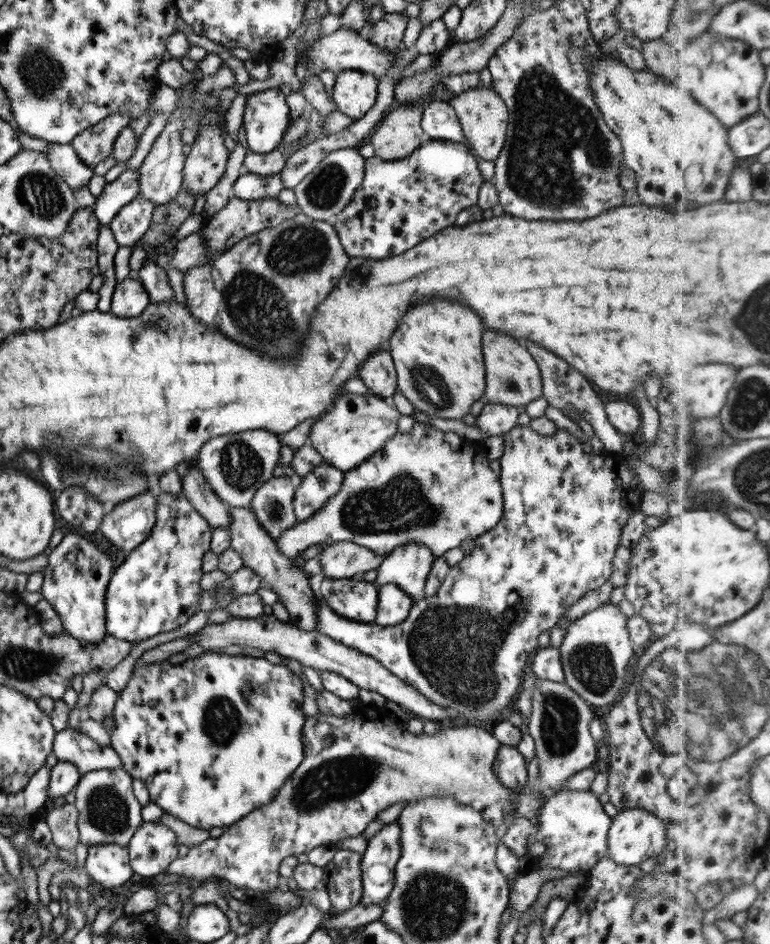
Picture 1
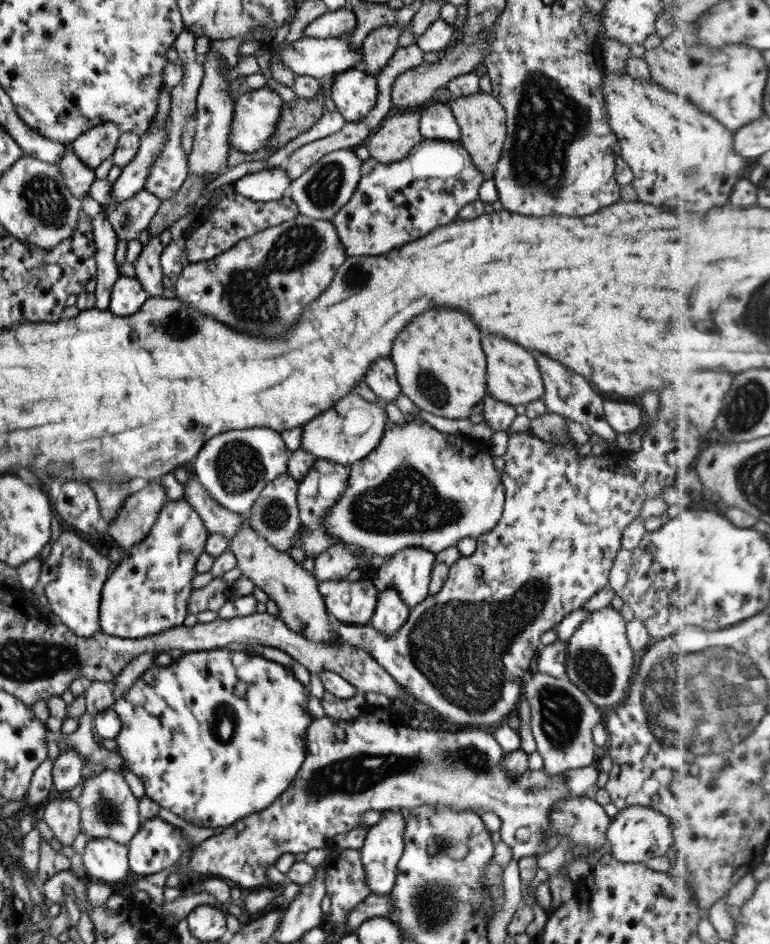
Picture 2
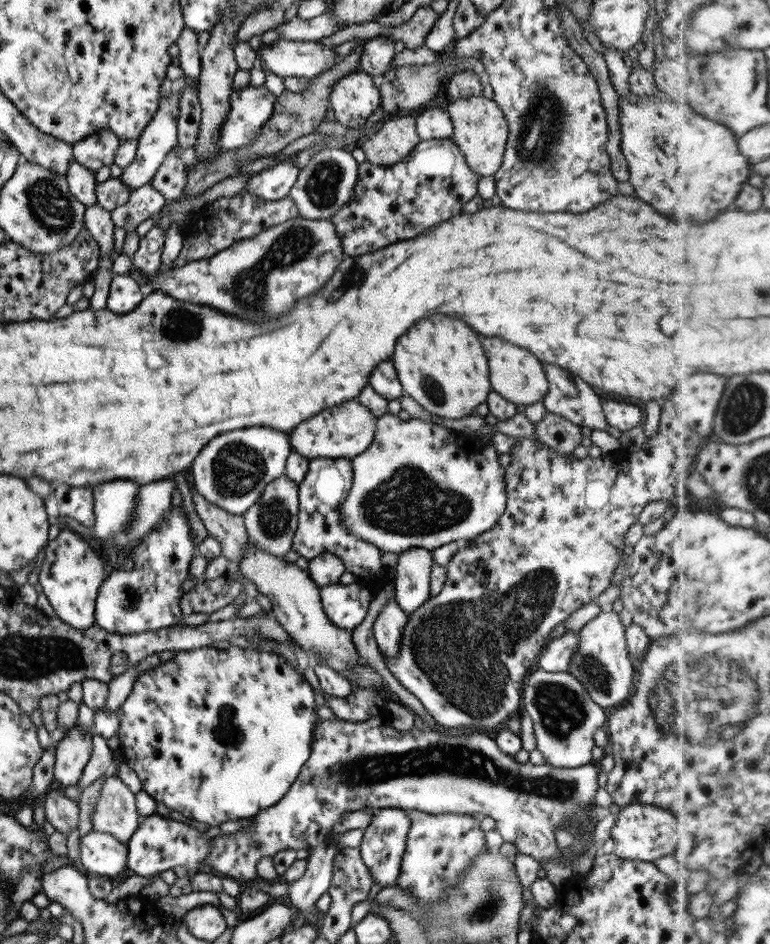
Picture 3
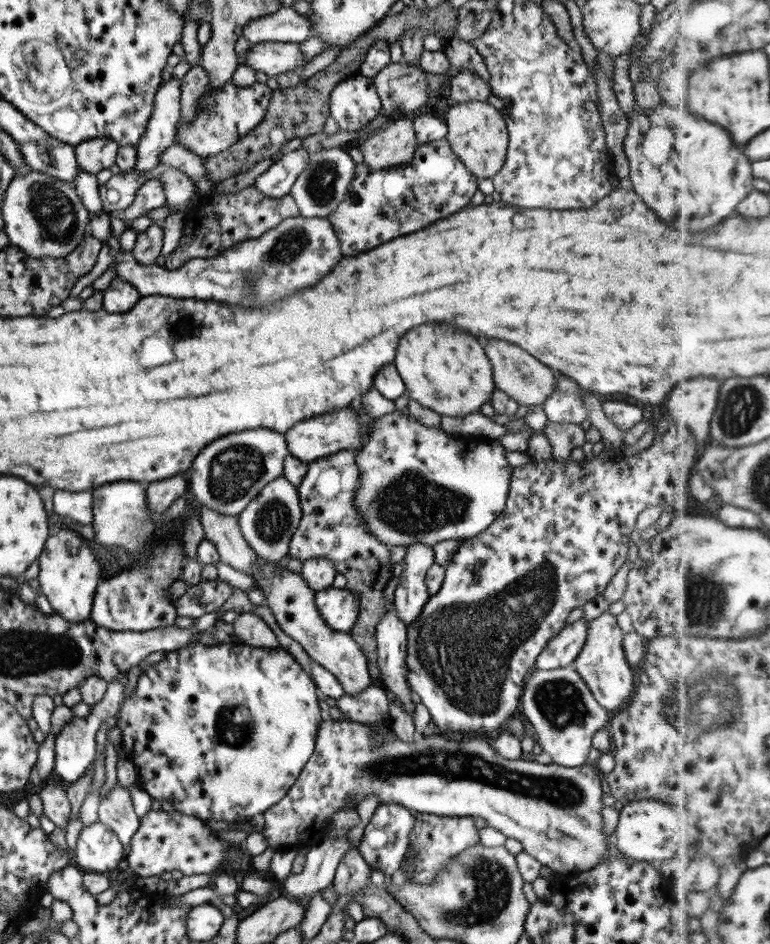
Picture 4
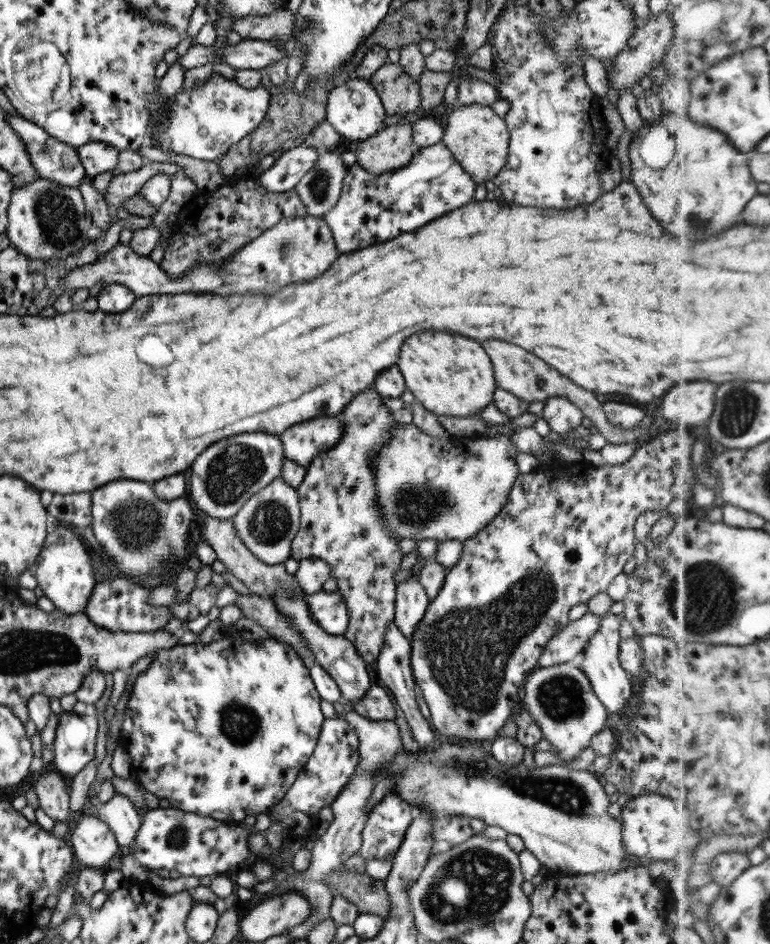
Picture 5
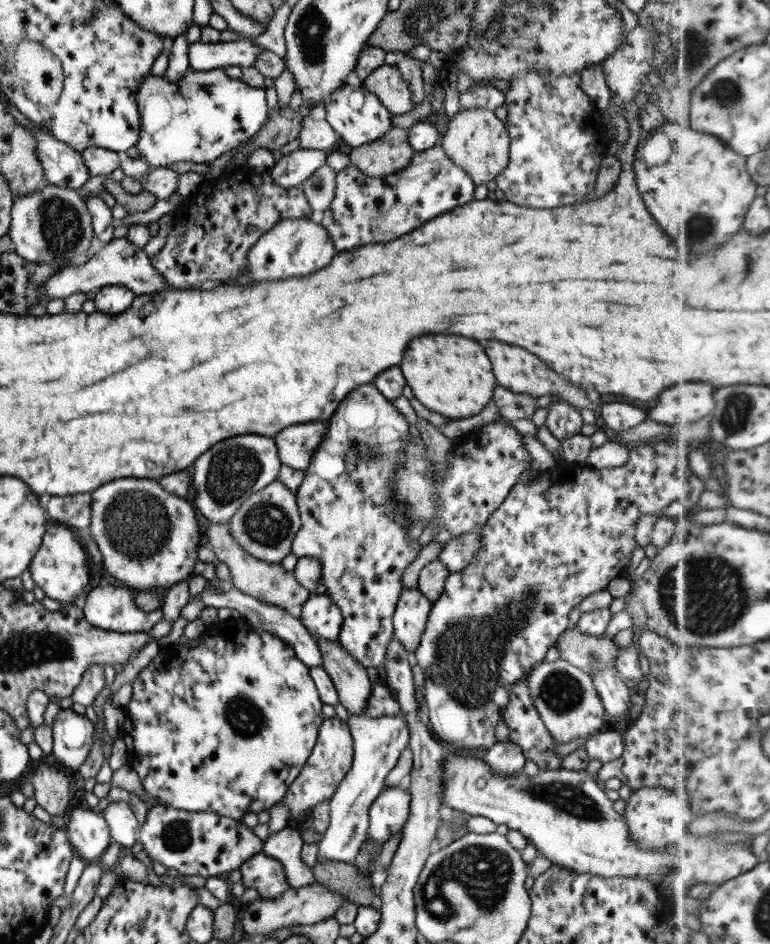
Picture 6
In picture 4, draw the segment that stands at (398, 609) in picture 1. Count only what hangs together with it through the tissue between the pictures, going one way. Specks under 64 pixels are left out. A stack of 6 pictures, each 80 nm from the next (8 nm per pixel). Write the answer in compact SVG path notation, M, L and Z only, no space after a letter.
M393 607L386 609L382 619L377 623L374 639L377 654L376 666L381 678L389 692L403 706L403 710L413 716L413 703L411 703L411 689L406 681L406 626L396 617Z

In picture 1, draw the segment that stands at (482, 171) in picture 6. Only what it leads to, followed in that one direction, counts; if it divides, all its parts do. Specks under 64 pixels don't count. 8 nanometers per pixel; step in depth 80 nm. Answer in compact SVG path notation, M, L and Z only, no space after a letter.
M478 85L475 88L454 95L449 104L458 118L463 135L462 142L470 147L475 156L483 158L483 160L494 161L501 152L508 119L507 108L497 96L497 93L489 87Z

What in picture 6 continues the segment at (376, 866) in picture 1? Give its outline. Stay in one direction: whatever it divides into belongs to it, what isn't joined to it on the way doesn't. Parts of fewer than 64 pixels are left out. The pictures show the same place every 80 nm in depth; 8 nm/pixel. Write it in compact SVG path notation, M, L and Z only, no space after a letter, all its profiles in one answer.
M385 788L368 810L366 838L381 850L381 845L401 829L409 816L410 796L401 788Z

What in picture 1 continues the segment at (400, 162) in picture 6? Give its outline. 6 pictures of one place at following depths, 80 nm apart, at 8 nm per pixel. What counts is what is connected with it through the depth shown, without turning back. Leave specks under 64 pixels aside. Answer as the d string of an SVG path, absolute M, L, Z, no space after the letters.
M410 103L389 112L373 128L366 141L373 146L373 156L378 159L401 160L426 139L420 120L422 110Z

